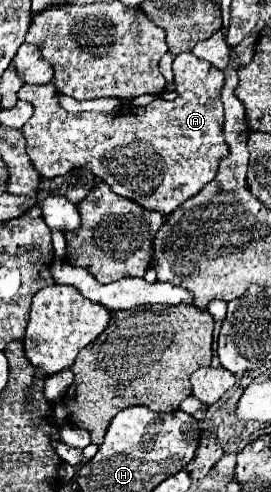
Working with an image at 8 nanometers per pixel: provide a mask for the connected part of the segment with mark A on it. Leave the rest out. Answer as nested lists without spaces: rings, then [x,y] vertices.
[[[180,53],[174,59],[174,83],[178,99],[174,101],[152,101],[146,107],[118,107],[112,113],[78,113],[65,111],[58,103],[60,93],[52,83],[48,85],[24,85],[18,91],[18,99],[30,101],[34,107],[32,117],[24,125],[22,133],[26,139],[26,153],[30,163],[44,179],[66,175],[70,169],[88,169],[98,179],[110,185],[110,189],[126,197],[148,211],[170,215],[186,199],[194,197],[206,183],[216,177],[218,161],[228,155],[228,147],[222,137],[224,109],[220,101],[220,89],[224,85],[224,73],[212,63],[196,57],[194,53]]]

